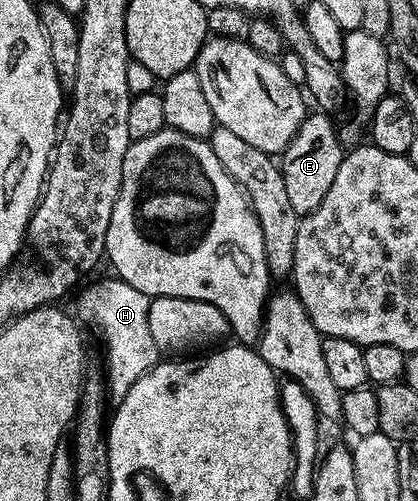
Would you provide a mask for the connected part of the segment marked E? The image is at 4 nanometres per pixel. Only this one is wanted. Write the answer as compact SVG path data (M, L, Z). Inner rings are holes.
M327 113L308 114L297 129L293 141L281 155L285 189L293 209L301 217L317 209L317 205L325 201L325 193L329 193L329 185L333 185L333 177L337 177L337 169L341 169L345 147L340 143L339 132L336 124L331 124L331 119L332 116Z

